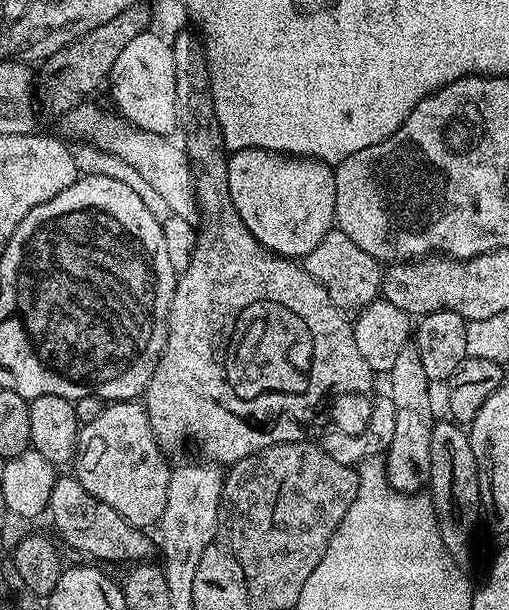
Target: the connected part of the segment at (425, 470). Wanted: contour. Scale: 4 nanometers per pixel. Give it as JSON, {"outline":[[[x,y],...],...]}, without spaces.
{"outline":[[[407,344],[402,348],[394,368],[386,372],[390,397],[394,404],[394,440],[383,455],[384,472],[392,489],[401,494],[414,494],[423,491],[428,485],[430,472],[430,432],[434,415],[432,415],[432,394],[422,360],[418,360],[415,345]]]}

